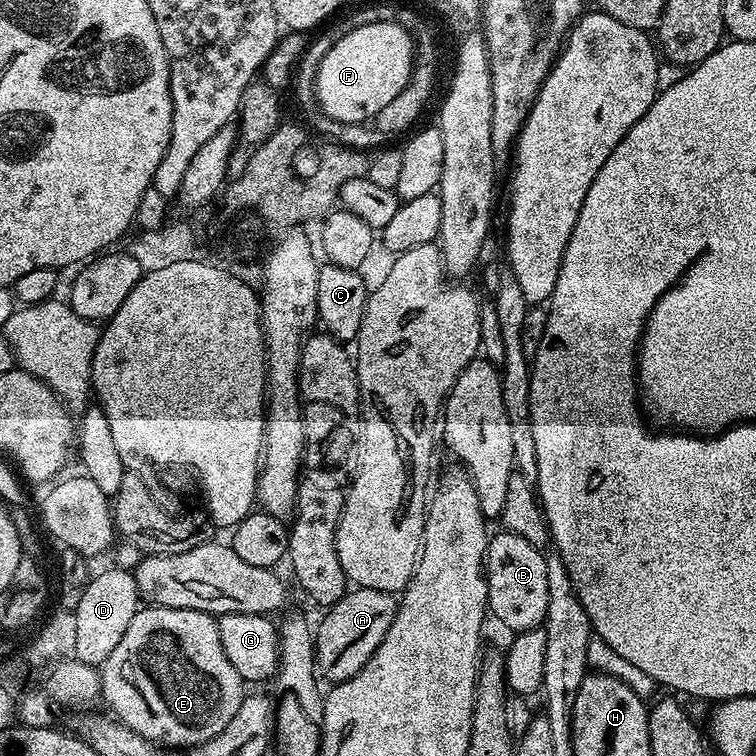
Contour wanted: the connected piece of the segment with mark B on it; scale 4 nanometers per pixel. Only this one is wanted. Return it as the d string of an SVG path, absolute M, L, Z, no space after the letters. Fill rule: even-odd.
M497 531L489 535L484 555L484 575L488 577L488 612L496 615L512 634L539 629L546 618L550 593L546 582L548 556L518 534Z

